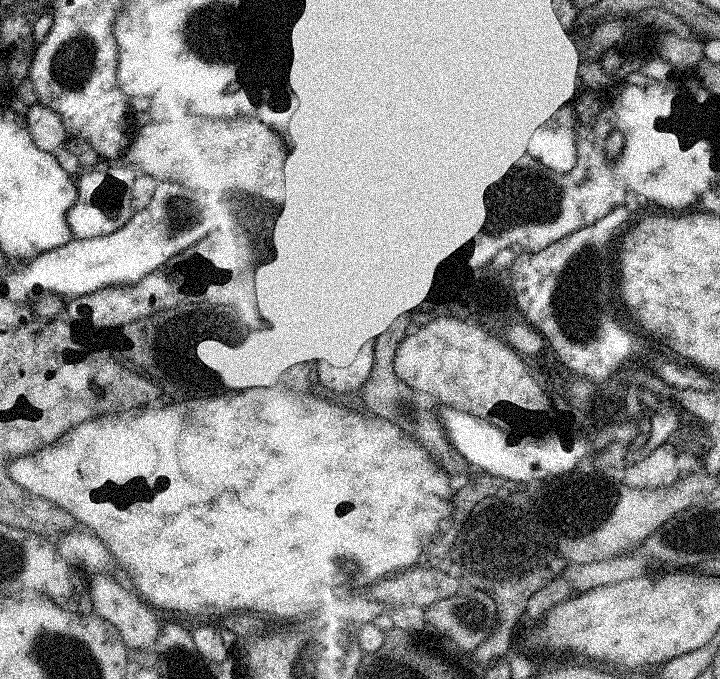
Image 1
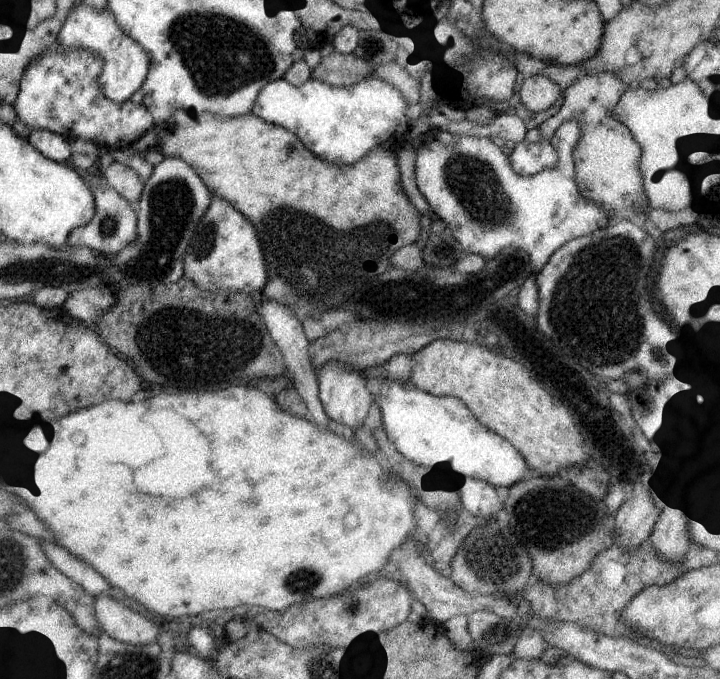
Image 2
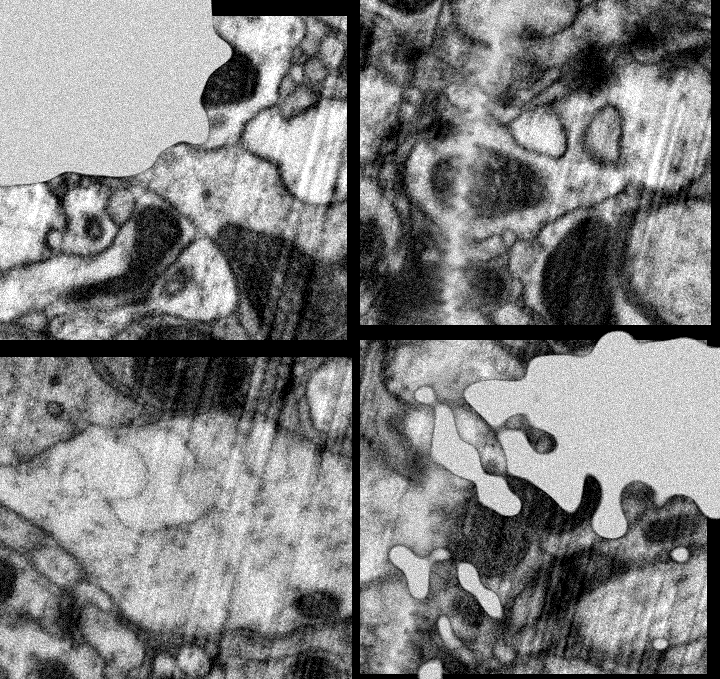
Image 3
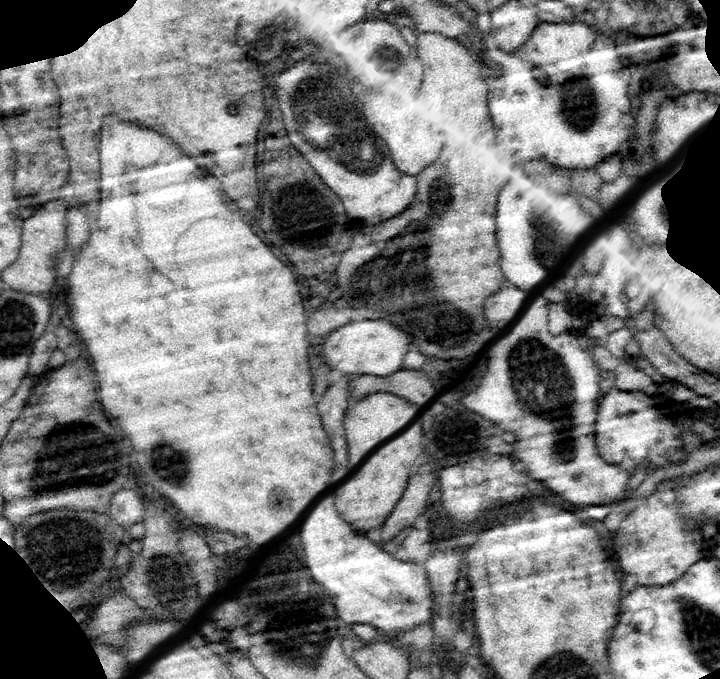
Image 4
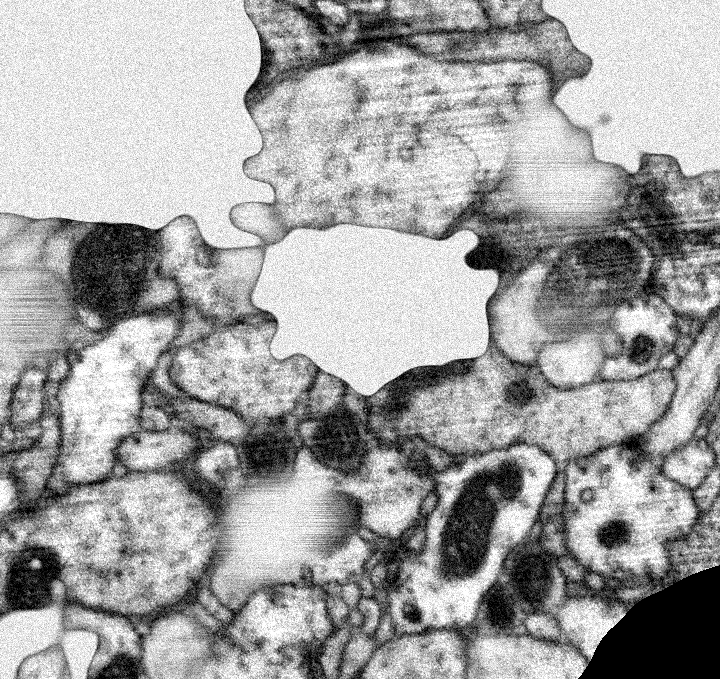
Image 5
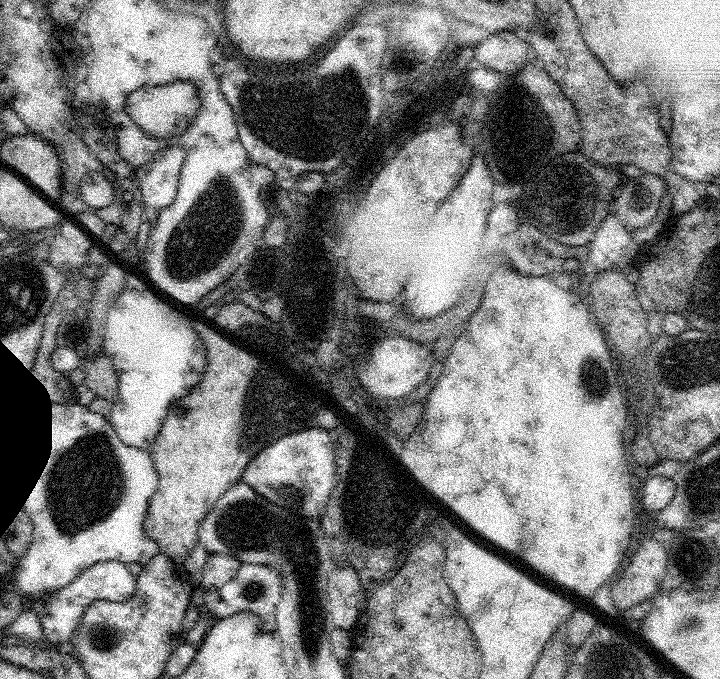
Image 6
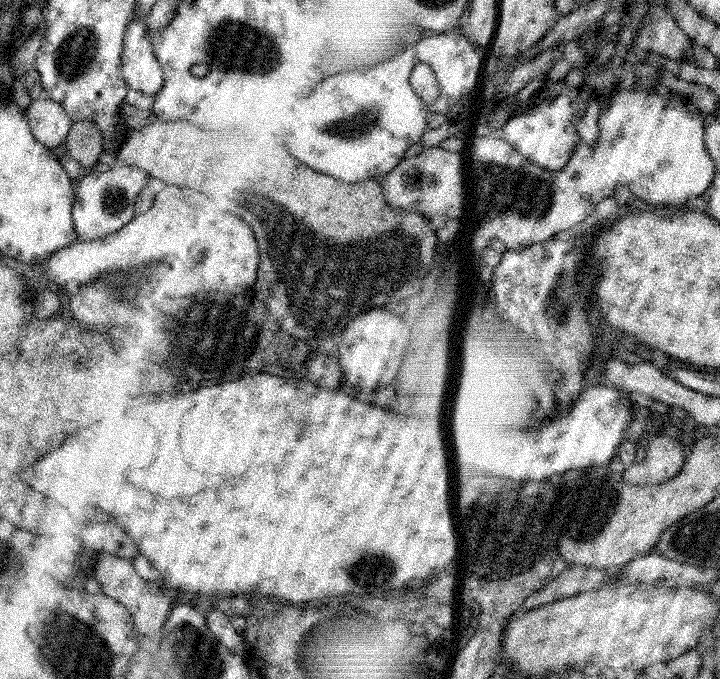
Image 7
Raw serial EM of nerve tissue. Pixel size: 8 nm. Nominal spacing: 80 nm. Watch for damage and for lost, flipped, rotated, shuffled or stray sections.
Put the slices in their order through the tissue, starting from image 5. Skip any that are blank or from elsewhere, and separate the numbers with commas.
5, 4, 7, 1, 3, 6, 2

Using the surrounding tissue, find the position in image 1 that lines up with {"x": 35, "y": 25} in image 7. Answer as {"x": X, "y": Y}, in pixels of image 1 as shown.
{"x": 33, "y": 26}

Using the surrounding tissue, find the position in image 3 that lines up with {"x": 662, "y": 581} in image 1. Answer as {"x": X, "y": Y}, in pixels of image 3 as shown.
{"x": 652, "y": 575}

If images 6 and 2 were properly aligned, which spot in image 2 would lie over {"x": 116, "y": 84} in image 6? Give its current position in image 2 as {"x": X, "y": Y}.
{"x": 637, "y": 117}

